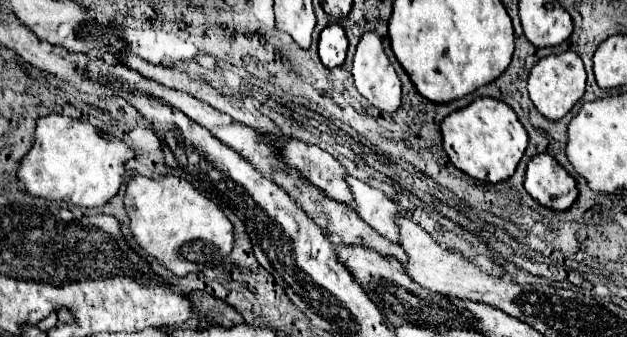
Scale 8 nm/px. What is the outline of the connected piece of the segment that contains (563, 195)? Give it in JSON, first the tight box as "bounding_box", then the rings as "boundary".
{"bounding_box":[524,153,578,211],"boundary":[[[538,153],[530,159],[524,187],[538,203],[558,211],[568,209],[578,197],[576,181],[550,153]]]}

